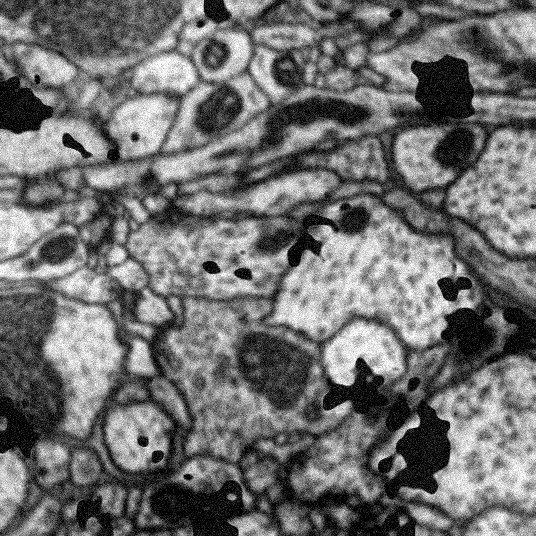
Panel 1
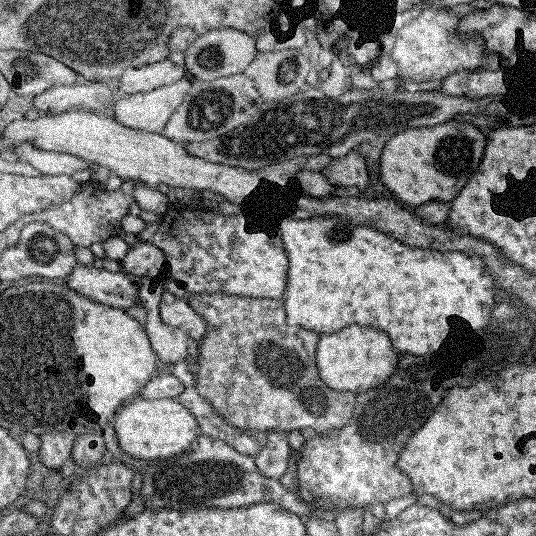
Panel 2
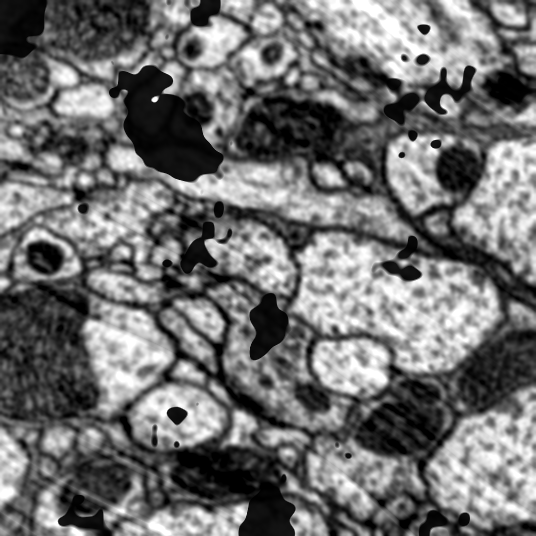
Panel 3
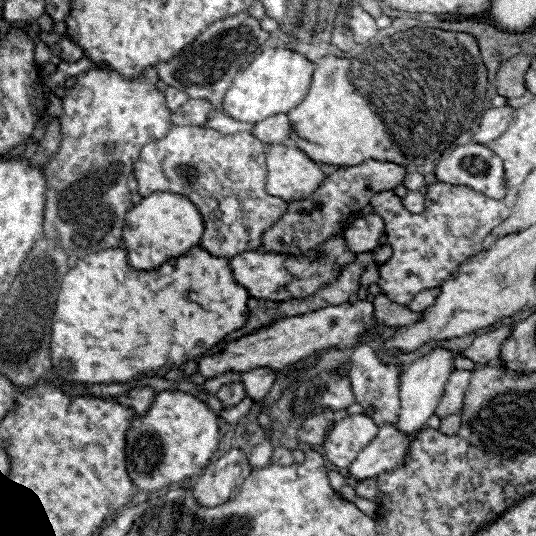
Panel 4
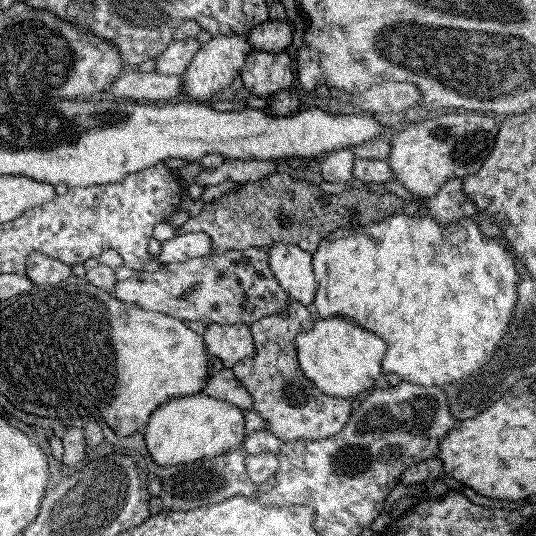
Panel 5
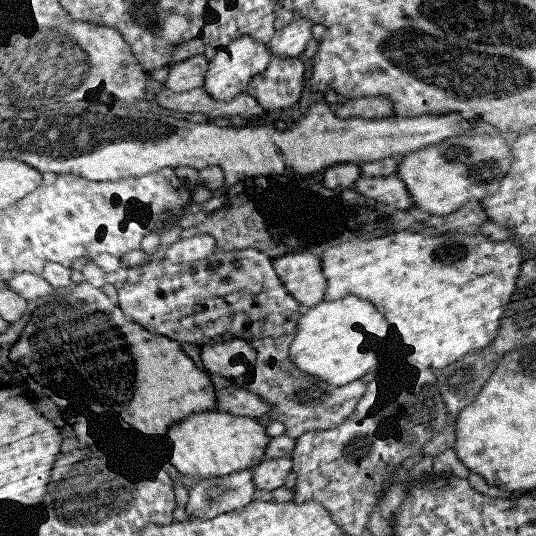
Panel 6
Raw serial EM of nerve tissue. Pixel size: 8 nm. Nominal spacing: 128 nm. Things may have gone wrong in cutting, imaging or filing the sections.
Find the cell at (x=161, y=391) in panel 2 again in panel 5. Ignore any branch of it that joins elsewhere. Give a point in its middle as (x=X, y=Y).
(x=223, y=385)

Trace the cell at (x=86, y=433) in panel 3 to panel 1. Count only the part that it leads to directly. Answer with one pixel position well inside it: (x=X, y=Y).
(x=86, y=465)

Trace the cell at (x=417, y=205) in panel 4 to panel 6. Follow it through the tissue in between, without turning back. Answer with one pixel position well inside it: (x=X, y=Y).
(x=108, y=263)

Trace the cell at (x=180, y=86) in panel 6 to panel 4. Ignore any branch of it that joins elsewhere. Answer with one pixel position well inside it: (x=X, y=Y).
(x=455, y=386)

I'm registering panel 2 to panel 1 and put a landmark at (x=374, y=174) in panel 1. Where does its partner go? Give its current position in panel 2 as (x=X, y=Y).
(x=355, y=188)

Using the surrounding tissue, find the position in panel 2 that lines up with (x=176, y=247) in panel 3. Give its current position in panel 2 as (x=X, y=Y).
(x=167, y=248)

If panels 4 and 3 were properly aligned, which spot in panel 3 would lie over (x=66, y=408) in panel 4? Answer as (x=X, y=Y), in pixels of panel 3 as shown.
(x=511, y=249)

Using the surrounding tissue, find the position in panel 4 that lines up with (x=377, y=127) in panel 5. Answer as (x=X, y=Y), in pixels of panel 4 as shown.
(x=232, y=438)

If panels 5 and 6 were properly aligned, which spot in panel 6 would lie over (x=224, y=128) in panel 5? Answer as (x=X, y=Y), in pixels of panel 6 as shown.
(x=227, y=141)

